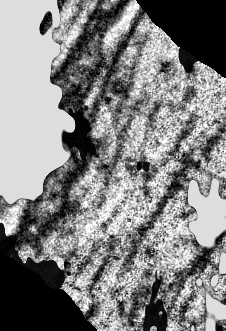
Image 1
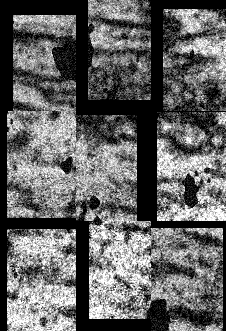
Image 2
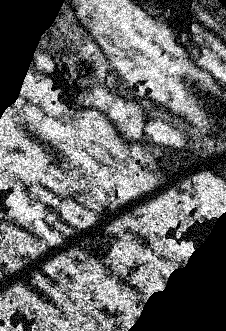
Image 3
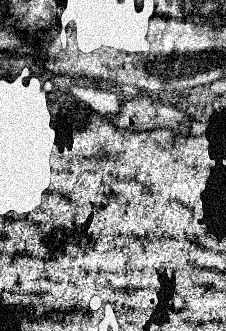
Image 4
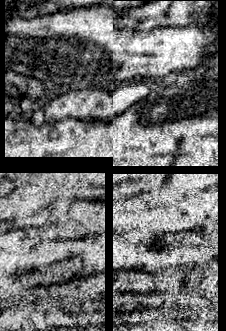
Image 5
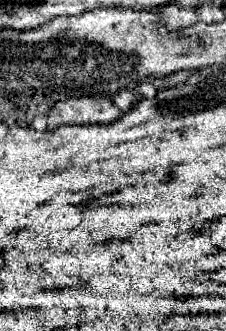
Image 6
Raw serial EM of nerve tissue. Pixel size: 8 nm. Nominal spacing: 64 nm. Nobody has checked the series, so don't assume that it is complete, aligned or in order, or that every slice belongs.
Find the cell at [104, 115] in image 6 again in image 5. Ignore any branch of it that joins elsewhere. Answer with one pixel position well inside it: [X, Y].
[97, 104]

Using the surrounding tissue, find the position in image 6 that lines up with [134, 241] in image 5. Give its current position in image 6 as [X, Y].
[143, 233]

